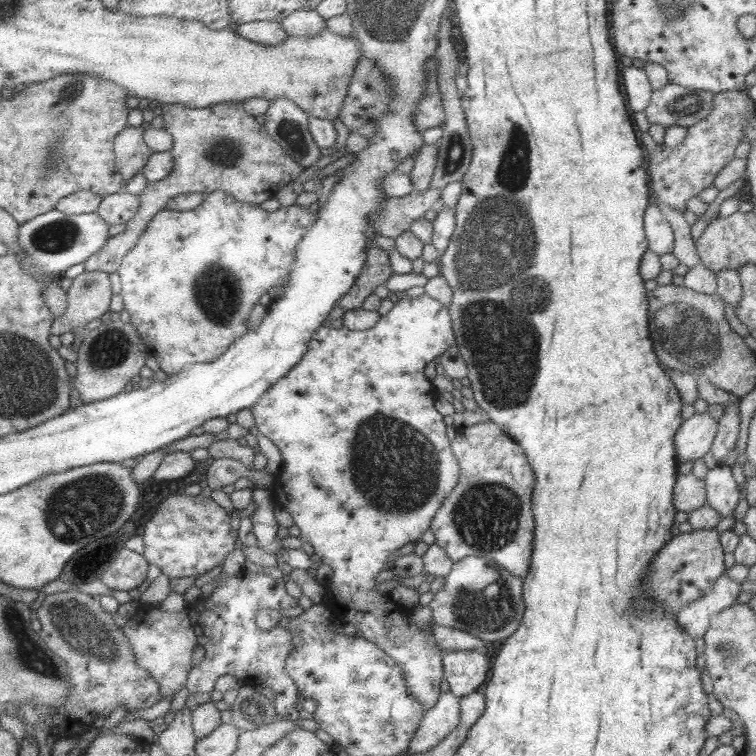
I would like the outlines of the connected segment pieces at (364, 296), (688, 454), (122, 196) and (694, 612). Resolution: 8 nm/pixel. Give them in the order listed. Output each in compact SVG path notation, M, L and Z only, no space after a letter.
M379 247L370 249L368 263L352 290L342 298L339 306L346 311L362 308L369 296L394 274L388 253Z
M707 411L696 412L683 421L674 437L678 463L703 459L704 455L711 450L718 425L719 421L716 421Z
M122 190L118 194L111 194L104 198L99 213L109 221L109 224L124 224L140 212L141 206L140 195Z
M727 572L720 575L706 594L678 611L675 615L677 625L692 638L702 638L708 630L711 616L733 606L740 593L741 583L732 581Z

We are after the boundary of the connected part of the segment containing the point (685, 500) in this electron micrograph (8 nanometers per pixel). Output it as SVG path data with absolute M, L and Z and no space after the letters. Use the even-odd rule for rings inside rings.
M692 472L679 475L673 491L673 505L677 512L689 514L707 502L705 481L698 479Z

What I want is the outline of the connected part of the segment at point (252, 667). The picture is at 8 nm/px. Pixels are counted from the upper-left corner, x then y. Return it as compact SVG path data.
M246 568L235 575L224 575L221 583L214 590L210 598L200 600L196 604L191 604L188 613L191 616L192 624L197 629L199 636L199 644L206 650L206 657L196 666L189 676L187 688L194 697L196 694L206 694L206 692L214 692L216 690L216 682L226 676L232 674L244 683L251 683L257 687L267 685L278 694L276 704L279 714L285 716L286 720L296 721L300 718L300 710L298 710L298 702L303 702L301 689L294 677L288 672L287 664L290 655L295 649L294 637L287 628L276 625L270 630L262 630L258 626L258 614L264 608L272 608L282 610L282 608L294 608L300 606L300 600L296 596L290 596L286 590L286 580L274 578L265 573L254 573Z

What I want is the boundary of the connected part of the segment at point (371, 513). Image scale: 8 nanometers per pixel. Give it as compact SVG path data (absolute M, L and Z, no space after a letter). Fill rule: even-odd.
M426 293L418 297L404 296L388 314L382 316L382 320L372 330L354 331L347 327L332 328L329 325L324 325L315 335L306 358L285 379L275 384L274 388L262 398L261 402L252 408L257 418L257 428L278 443L278 447L285 457L284 468L278 478L277 488L274 490L280 507L293 515L295 524L301 529L301 537L311 543L322 561L334 570L334 575L328 582L329 599L326 601L327 606L334 612L334 619L344 624L355 624L360 628L358 635L379 644L385 649L386 653L396 659L398 664L401 664L402 668L405 669L406 684L409 685L409 691L421 701L426 711L434 708L441 696L440 682L445 678L443 665L445 651L438 645L431 626L426 629L418 628L408 617L408 613L405 612L407 608L396 604L389 595L375 592L374 584L376 584L376 576L382 570L386 570L384 564L388 557L408 542L417 541L430 528L430 522L434 521L438 508L442 506L446 496L458 484L460 468L458 468L457 459L452 452L451 441L446 435L446 424L442 420L442 414L434 406L434 396L437 392L428 392L428 390L432 390L432 384L424 376L426 364L432 362L432 358L444 354L450 346L454 345L456 345L456 335L454 335L449 308L445 304Z

